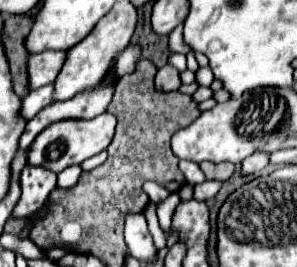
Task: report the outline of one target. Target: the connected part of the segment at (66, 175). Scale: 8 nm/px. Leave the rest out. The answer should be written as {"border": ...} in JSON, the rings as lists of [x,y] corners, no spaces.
{"border":[[[67,167],[59,175],[59,189],[71,189],[71,187],[75,187],[75,183],[79,181],[79,175],[81,175],[81,167]]]}

